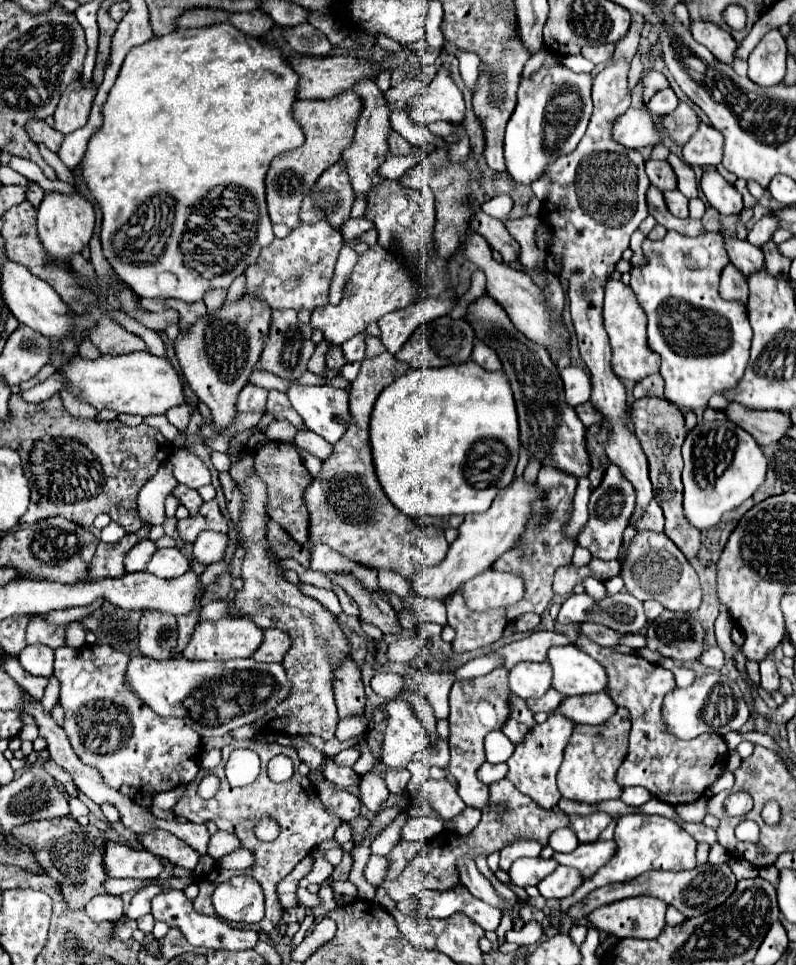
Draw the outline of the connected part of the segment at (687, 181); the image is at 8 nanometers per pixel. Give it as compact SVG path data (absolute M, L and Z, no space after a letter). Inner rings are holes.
M671 153L667 161L671 163L671 167L673 167L675 175L677 175L679 191L681 191L687 199L695 199L695 197L697 197L697 193L699 193L699 189L697 189L697 179L695 179L693 169L691 169L685 161L681 161L675 153Z

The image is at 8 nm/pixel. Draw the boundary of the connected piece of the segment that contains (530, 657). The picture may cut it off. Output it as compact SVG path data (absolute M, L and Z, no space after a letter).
M535 631L525 639L513 641L497 649L499 655L505 657L505 667L511 669L521 661L547 661L547 651L553 645L569 645L569 637L553 631Z

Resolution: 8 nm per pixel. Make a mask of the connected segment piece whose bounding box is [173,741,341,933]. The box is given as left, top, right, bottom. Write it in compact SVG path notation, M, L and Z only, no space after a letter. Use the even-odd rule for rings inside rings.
M233 741L229 747L223 747L223 759L221 759L221 763L213 769L213 773L215 773L217 777L221 777L221 781L223 781L223 783L221 783L221 791L219 791L213 799L209 799L209 801L203 801L203 799L197 795L197 785L199 785L199 781L209 773L209 771L201 769L201 771L197 773L197 777L187 785L185 795L183 795L183 797L177 801L177 805L173 807L173 813L175 813L177 817L185 817L185 819L191 821L191 823L207 823L207 821L213 821L219 829L237 835L239 841L243 843L243 847L249 849L249 851L253 851L255 861L257 861L257 865L251 867L251 869L247 869L247 871L223 871L223 869L219 869L217 873L207 873L207 875L203 875L203 877L199 879L199 897L193 901L193 907L195 907L199 913L203 913L203 915L211 915L211 913L213 913L211 895L213 895L215 887L217 887L219 883L223 883L223 881L235 877L235 875L249 875L249 877L253 877L255 881L259 881L259 885L261 885L261 889L263 889L263 895L265 895L267 917L263 917L263 921L261 921L259 925L255 925L255 929L265 931L265 933L271 933L271 931L277 927L277 923L279 923L279 919L281 919L281 913L283 913L283 907L281 907L281 903L279 903L279 899L277 899L277 893L275 893L277 883L279 883L283 877L287 877L287 875L295 869L295 865L297 865L301 859L305 859L319 843L323 843L323 841L327 841L327 839L333 839L335 829L341 825L341 819L339 819L339 817L335 817L335 815L331 815L329 811L323 809L323 805L321 805L319 797L317 797L315 787L309 789L309 779L303 777L297 769L295 769L295 775L291 777L291 781L285 781L285 783L273 783L273 781L267 777L267 763L269 763L271 757L275 757L275 755L279 755L279 753L291 757L295 765L301 763L301 759L297 757L297 751L295 751L293 747L281 747L281 745L277 745L277 743ZM239 747L253 749L253 751L261 757L261 773L259 773L257 781L253 781L253 783L247 785L247 787L231 787L231 785L227 783L227 779L225 779L225 763L227 763L227 757L229 757L229 753L231 753L233 749L239 749ZM263 817L273 819L273 821L279 825L279 829L281 829L281 833L277 835L277 839L271 841L271 843L259 841L259 839L255 837L255 831L253 831L253 827L255 827Z

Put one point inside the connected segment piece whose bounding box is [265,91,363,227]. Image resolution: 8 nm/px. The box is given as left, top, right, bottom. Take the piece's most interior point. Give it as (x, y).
(329, 124)

